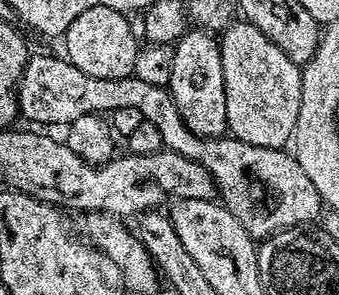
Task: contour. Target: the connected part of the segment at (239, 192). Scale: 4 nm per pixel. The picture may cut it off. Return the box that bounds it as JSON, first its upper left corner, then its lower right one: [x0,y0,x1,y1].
[17,54,323,240]

